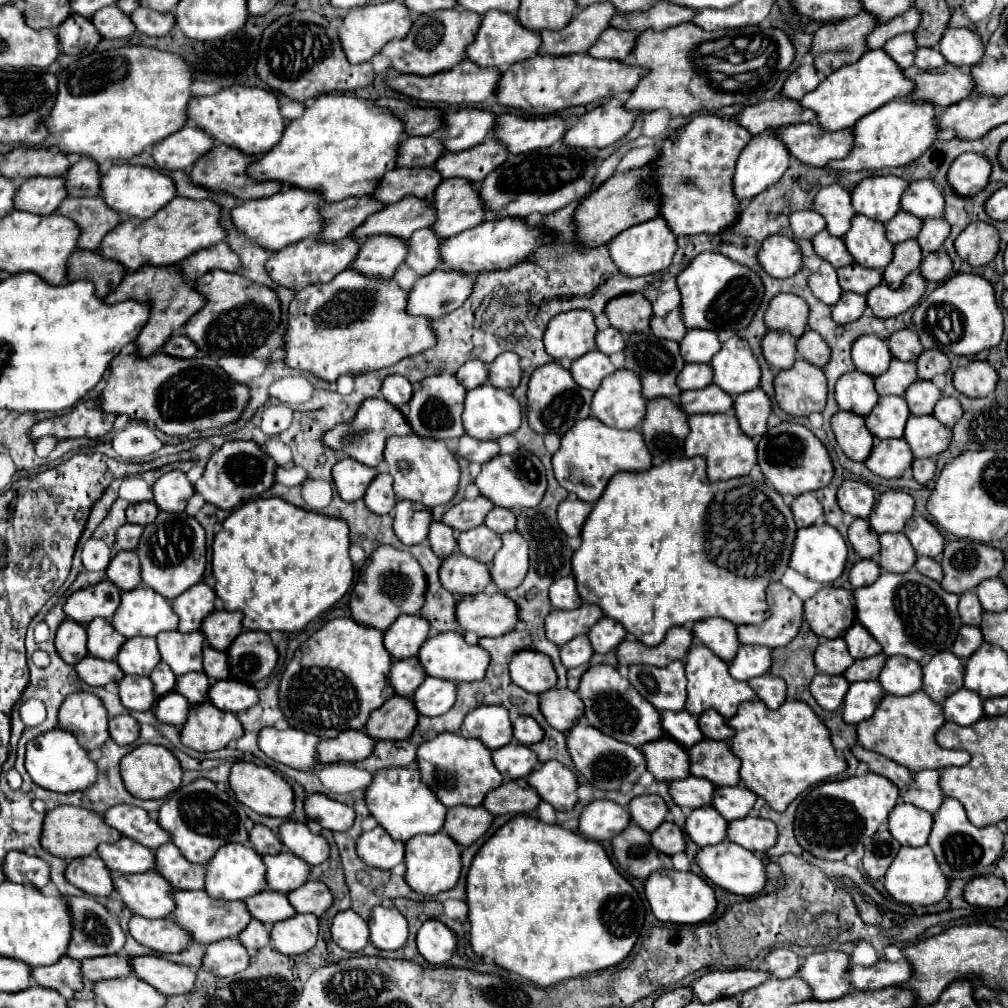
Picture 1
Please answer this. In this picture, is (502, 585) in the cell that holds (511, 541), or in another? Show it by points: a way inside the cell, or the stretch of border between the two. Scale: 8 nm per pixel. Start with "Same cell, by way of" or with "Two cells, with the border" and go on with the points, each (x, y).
Same cell, by way of (498, 578)

